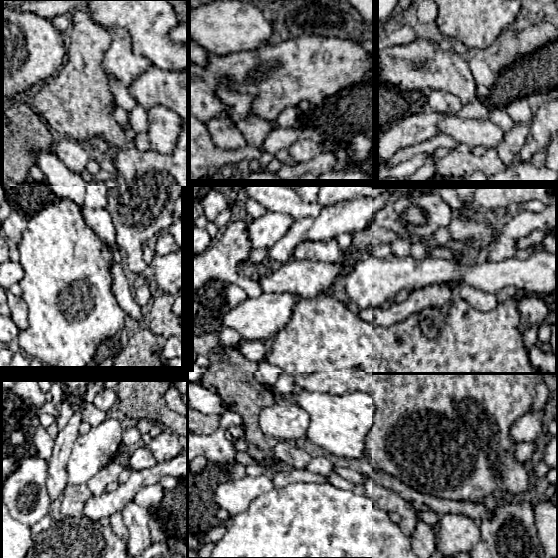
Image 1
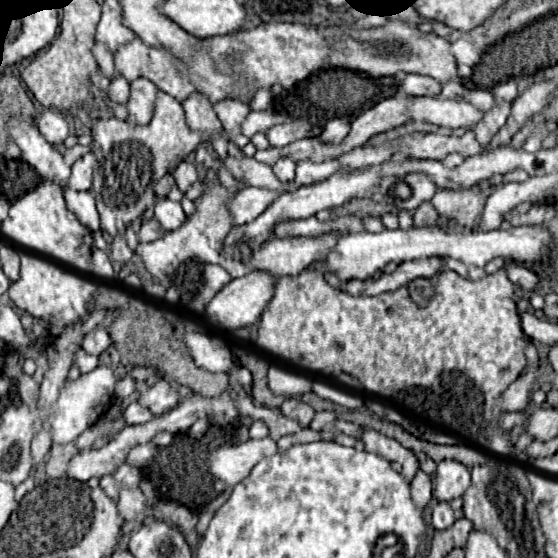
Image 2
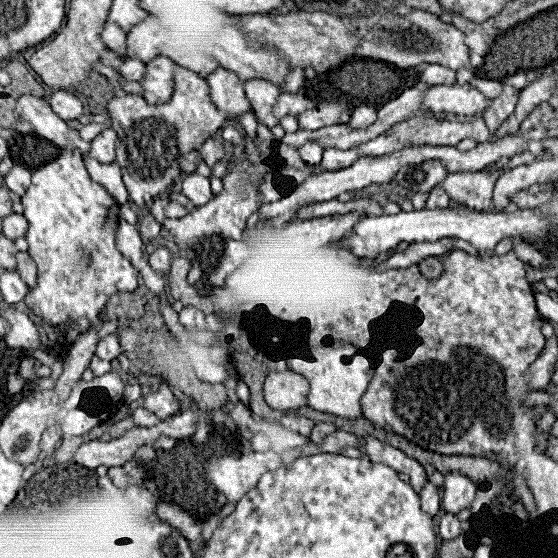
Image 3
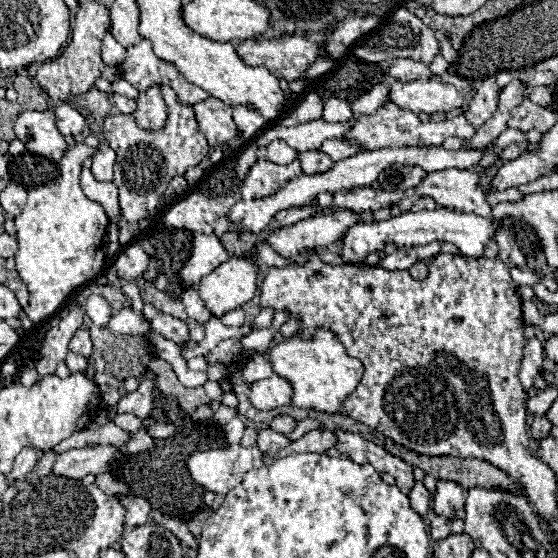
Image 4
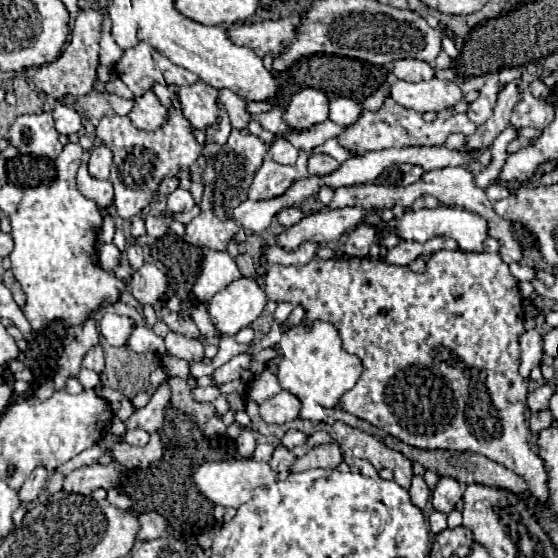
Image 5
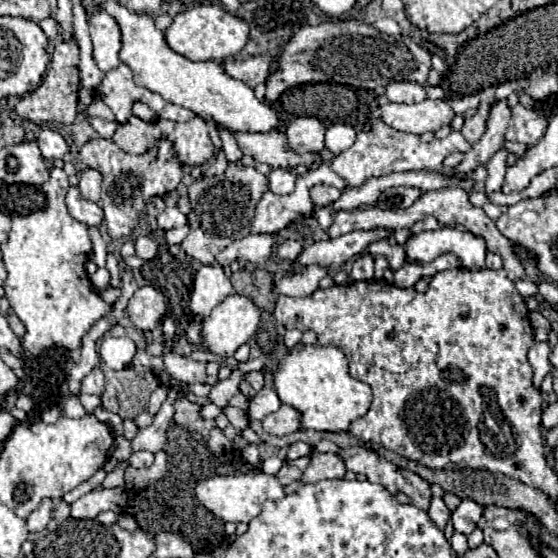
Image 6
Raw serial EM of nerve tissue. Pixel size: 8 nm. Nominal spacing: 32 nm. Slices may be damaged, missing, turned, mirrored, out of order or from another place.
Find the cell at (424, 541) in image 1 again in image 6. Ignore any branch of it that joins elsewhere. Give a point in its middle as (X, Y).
(440, 515)

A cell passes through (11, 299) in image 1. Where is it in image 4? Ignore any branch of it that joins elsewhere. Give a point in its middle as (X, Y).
(15, 284)

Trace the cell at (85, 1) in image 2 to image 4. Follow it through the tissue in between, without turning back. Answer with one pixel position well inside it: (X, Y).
(74, 73)

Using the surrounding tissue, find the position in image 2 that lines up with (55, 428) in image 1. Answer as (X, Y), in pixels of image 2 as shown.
(39, 376)

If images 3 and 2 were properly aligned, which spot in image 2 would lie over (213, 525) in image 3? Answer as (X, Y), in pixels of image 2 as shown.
(209, 515)

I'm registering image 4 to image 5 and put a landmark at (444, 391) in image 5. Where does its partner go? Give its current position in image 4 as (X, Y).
(446, 397)

